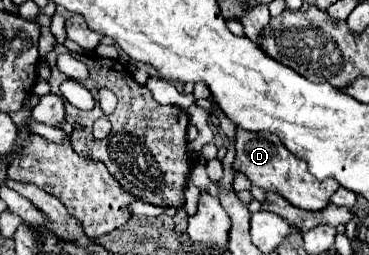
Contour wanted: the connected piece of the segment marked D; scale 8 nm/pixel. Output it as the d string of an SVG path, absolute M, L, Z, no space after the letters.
M236 129L236 163L234 169L244 173L252 185L258 185L262 189L272 189L278 195L282 195L288 203L292 203L298 209L304 211L320 211L322 207L328 205L330 195L340 187L338 181L334 179L326 179L326 181L318 181L310 175L306 161L298 159L294 153L286 151L286 147L282 147L282 141L278 139L278 135L270 135L270 131L244 131L244 129Z

